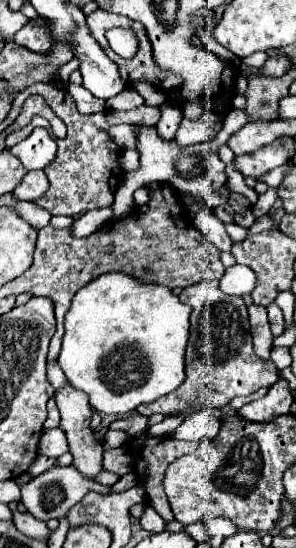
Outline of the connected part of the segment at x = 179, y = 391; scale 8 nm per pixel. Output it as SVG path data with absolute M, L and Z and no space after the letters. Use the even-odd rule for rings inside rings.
M199 281L191 287L185 287L179 295L179 299L193 307L191 313L191 337L187 345L187 359L185 359L185 371L187 379L169 395L159 397L153 403L143 403L137 407L141 415L175 415L181 411L197 409L197 407L223 407L231 399L239 395L251 395L261 387L271 387L277 379L277 367L267 365L259 355L253 351L251 343L251 331L247 323L247 307L241 297L229 297L223 295L219 289L219 281ZM209 307L217 309L217 315L205 315Z

